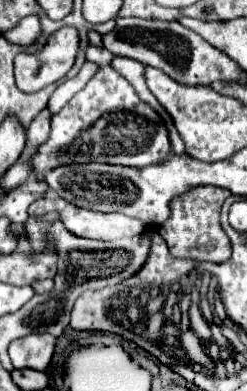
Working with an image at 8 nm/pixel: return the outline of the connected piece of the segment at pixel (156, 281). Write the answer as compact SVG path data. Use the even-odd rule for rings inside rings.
M155 232L153 246L151 246L151 252L149 252L145 266L129 278L126 283L128 286L163 288L163 286L171 286L181 276L187 276L191 270L195 270L195 266L197 264L193 260L173 258L169 254L163 238Z

